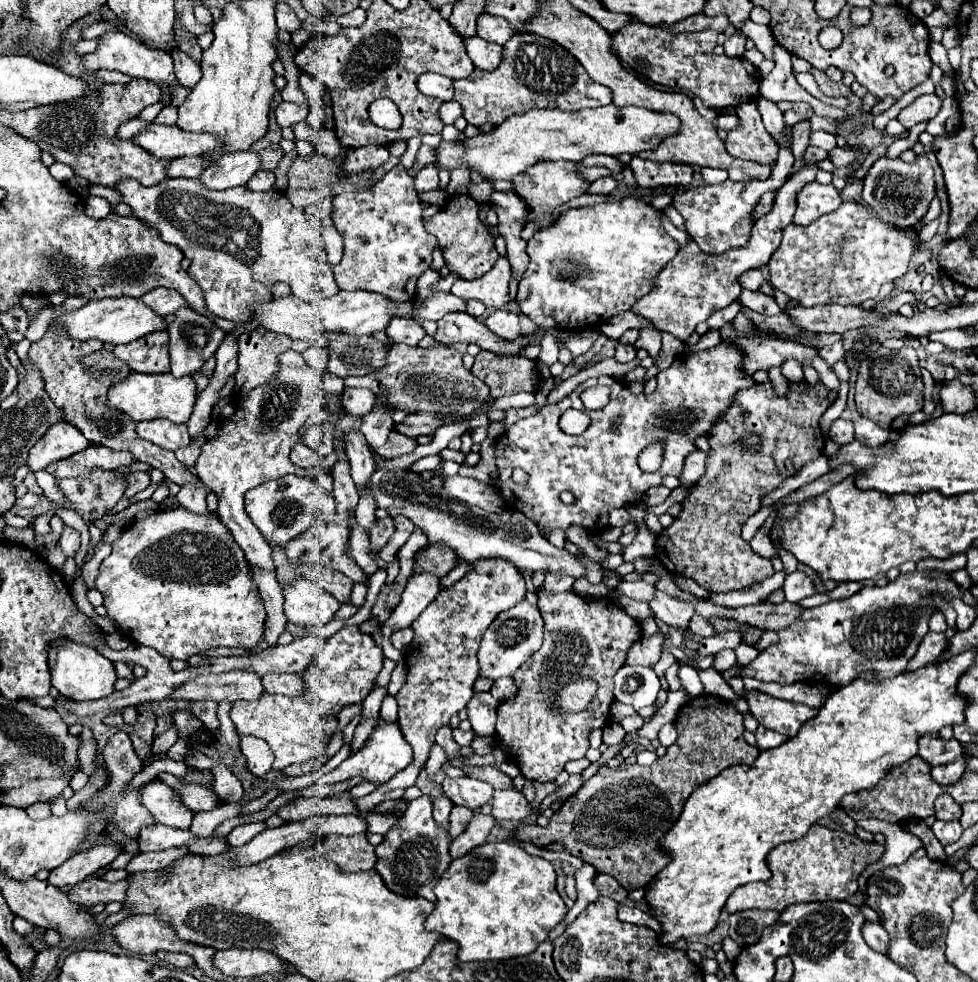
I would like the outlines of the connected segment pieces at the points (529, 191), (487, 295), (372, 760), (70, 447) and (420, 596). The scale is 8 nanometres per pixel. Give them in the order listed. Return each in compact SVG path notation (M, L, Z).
M558 160L558 162L542 162L542 164L534 164L530 166L526 172L514 176L514 192L518 196L522 196L522 200L526 200L528 204L528 222L534 222L538 228L546 228L552 224L552 212L570 202L576 196L582 196L588 192L590 182L584 180L576 168L574 162L566 162L566 160Z
M498 258L494 268L486 272L478 280L456 280L452 284L452 294L464 300L480 300L486 308L502 308L510 302L508 294L508 280L510 280L510 262L506 258Z
M382 722L382 724L372 732L372 736L368 738L368 742L364 744L362 750L358 750L354 756L350 756L348 760L344 760L336 770L324 774L324 776L320 778L320 782L332 784L332 782L342 782L342 780L360 776L362 780L368 780L368 782L374 782L374 784L380 786L380 784L384 784L386 780L390 780L396 772L404 770L404 768L410 764L410 760L412 760L412 748L410 748L410 744L404 740L398 722Z
M58 422L54 424L28 452L26 466L36 472L44 470L48 464L64 460L82 448L86 448L90 442L82 436L78 428L74 428L68 422Z
M426 572L426 574L412 574L408 578L408 584L402 594L402 602L396 606L396 610L390 614L390 618L382 624L382 634L384 634L382 650L384 650L386 658L390 658L394 662L402 660L402 652L398 652L390 644L390 634L396 630L408 628L418 618L418 614L438 596L438 592L440 592L438 576L430 576Z

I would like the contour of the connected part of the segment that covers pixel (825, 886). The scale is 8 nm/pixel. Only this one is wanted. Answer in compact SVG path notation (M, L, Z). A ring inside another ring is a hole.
M814 824L810 832L800 840L786 842L786 844L780 844L778 848L772 848L766 860L772 872L770 880L738 886L730 894L724 908L730 914L742 912L748 908L782 912L786 906L794 902L846 900L848 896L858 892L858 876L866 870L866 866L876 864L882 854L884 854L884 846L876 842L864 842L854 834L830 830L826 826Z

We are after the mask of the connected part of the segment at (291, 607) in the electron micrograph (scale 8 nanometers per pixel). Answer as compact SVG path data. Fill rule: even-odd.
M304 578L284 582L282 594L284 614L294 624L304 626L328 624L340 606L340 602L334 596L330 596L324 588Z

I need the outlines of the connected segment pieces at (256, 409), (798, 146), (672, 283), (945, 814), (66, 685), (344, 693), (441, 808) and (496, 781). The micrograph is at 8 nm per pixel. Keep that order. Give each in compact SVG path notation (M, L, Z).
M280 364L278 372L262 386L252 388L242 400L234 400L234 414L222 420L220 432L202 446L202 454L196 460L198 478L210 486L218 496L218 518L232 532L236 544L244 550L246 560L252 566L274 570L272 548L266 544L264 536L252 524L244 510L244 494L266 480L276 480L286 474L304 472L296 468L288 458L290 448L300 440L298 430L304 422L322 410L322 376L324 370L314 366L290 368Z
M800 122L800 124L796 124L796 126L792 126L792 130L794 130L794 148L792 148L792 152L794 152L794 166L792 166L792 172L790 174L794 174L798 168L802 168L802 164L804 164L804 152L806 152L806 148L808 148L808 134L810 134L810 122Z
M806 164L804 170L786 180L786 184L776 194L772 212L756 220L752 228L752 238L746 248L730 250L720 256L710 256L704 254L694 242L682 246L678 256L670 264L666 264L666 268L658 274L656 288L642 296L642 300L634 304L632 312L642 318L648 318L660 332L668 332L678 340L686 342L700 322L706 322L716 310L726 308L740 296L742 288L738 284L738 276L742 276L742 272L768 264L770 256L774 254L782 240L782 230L792 222L796 210L796 194L804 188L804 184L816 178L816 172L818 172L816 164Z
M938 796L936 804L934 804L934 816L936 820L960 820L962 816L962 808L950 798L950 796Z
M56 640L50 646L50 656L52 686L62 696L70 700L98 700L114 692L114 682L118 678L114 672L114 664L106 660L98 650L84 644L76 644L72 640Z
M346 626L326 640L322 652L306 668L306 692L302 696L290 698L282 694L264 694L254 702L240 700L234 702L230 718L234 720L238 734L252 734L268 742L276 756L272 764L274 770L284 770L296 762L310 762L318 752L324 750L316 734L320 718L330 712L340 712L346 704L362 702L372 690L372 682L382 668L382 660L382 650L376 646L370 634L362 634L358 626Z
M438 796L438 798L432 798L434 800L434 808L432 808L432 814L434 814L434 820L440 828L448 830L448 814L452 810L452 802L446 798L446 796Z
M464 766L462 770L468 772L472 778L478 778L478 780L490 784L490 786L496 788L496 790L506 790L506 788L510 790L510 788L512 788L512 778L506 776L506 774L502 774L502 772L500 772L498 768L494 768L494 766L476 766L476 768Z

